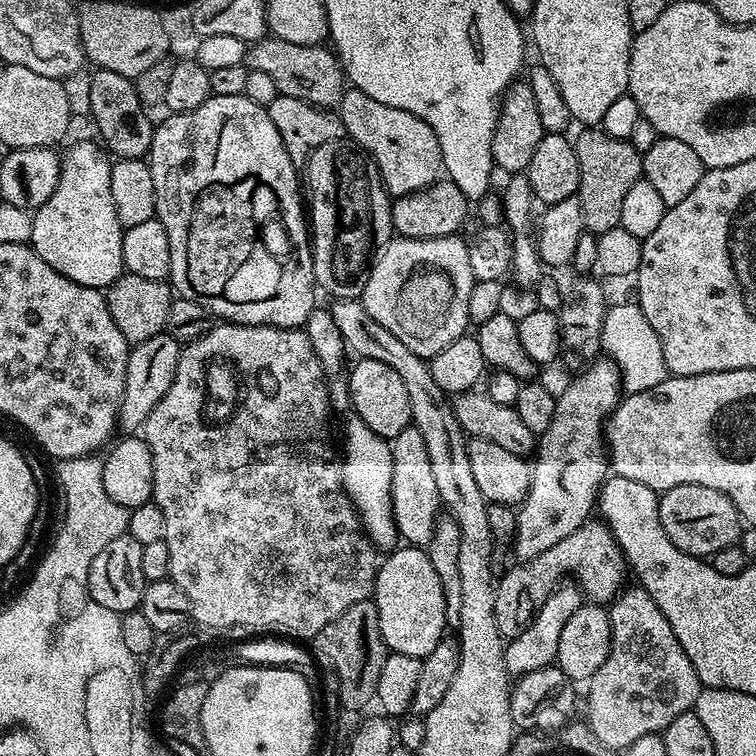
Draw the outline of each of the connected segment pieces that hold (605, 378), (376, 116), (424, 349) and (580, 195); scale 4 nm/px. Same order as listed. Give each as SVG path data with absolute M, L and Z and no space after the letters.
M609 358L593 359L585 368L588 369L581 376L576 376L569 382L564 393L561 391L557 395L554 419L550 421L550 426L546 426L544 432L539 433L538 443L534 448L536 460L531 461L530 490L516 512L514 545L516 544L517 561L525 562L538 558L538 554L550 550L550 546L562 542L562 538L574 534L574 530L589 523L591 516L588 515L591 512L593 515L600 486L609 475L610 460L606 455L605 440L606 421L622 399L621 374L615 361Z
M349 87L345 91L344 97L341 98L338 115L344 124L345 133L376 163L376 169L380 171L380 181L384 184L384 189L387 190L389 197L395 198L420 192L423 188L429 188L430 185L441 179L442 161L438 138L434 134L434 130L430 130L430 126L422 118L418 118L398 106L386 106L386 102L374 102L374 98L370 98L365 92L360 92L353 87Z
M459 235L430 240L405 240L393 238L380 249L373 259L364 287L362 302L377 322L382 322L390 334L395 334L414 354L431 358L438 354L454 338L465 335L468 324L468 311L472 308L472 286L477 283L470 268L468 244L460 241Z
M588 126L580 137L575 137L578 154L578 190L576 197L582 206L582 222L589 233L599 234L620 226L622 202L630 186L642 178L644 157L634 150L631 140L619 140L606 134L599 127Z

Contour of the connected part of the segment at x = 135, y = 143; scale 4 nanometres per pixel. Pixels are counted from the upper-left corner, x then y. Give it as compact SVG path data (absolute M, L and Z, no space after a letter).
M96 68L88 77L90 86L90 115L96 119L96 128L100 131L99 139L106 145L109 153L117 152L120 158L147 157L152 149L154 120L147 116L146 106L138 98L135 83L122 74L114 74L114 70Z

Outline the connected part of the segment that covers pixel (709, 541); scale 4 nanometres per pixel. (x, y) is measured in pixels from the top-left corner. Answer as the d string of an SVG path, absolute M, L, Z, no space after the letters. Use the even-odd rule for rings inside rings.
M683 484L666 490L660 496L662 530L679 552L687 556L711 558L718 550L731 548L742 533L742 517L726 494L710 486ZM741 524L741 526L740 526Z

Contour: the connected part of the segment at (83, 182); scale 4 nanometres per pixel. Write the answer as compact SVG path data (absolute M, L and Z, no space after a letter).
M76 144L63 153L58 186L32 216L30 246L58 274L82 286L107 290L126 272L122 258L124 229L114 210L114 194L110 194L112 164L96 144Z

